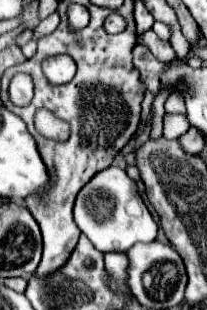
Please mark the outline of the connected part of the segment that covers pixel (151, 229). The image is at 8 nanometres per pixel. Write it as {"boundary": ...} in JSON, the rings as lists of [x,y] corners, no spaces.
{"boundary":[[[108,167],[96,173],[80,189],[74,203],[74,221],[102,253],[128,251],[134,243],[152,243],[158,233],[158,225],[144,205],[136,183],[120,167]]]}

